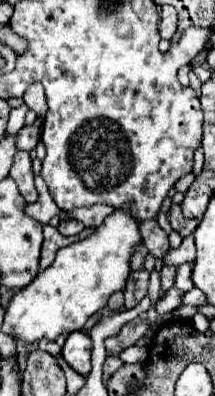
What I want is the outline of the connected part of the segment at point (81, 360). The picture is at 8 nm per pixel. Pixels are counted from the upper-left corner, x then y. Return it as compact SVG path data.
M75 331L67 337L61 355L73 371L87 377L91 371L91 349L91 337L85 331Z

